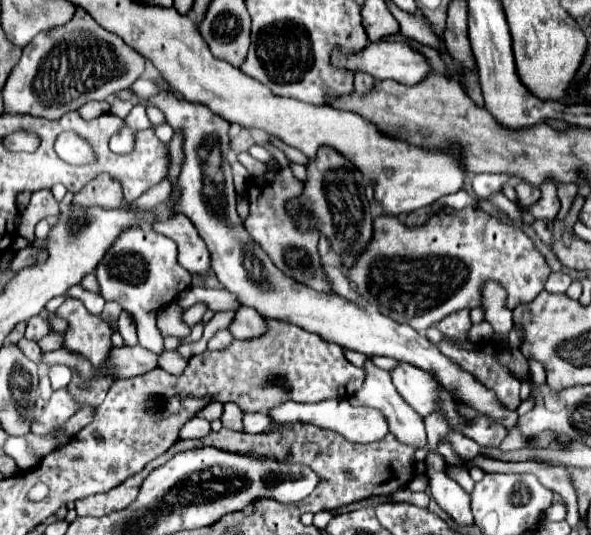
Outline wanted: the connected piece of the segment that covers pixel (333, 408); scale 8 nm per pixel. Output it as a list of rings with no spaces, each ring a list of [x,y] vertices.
[[[341,399],[340,401],[320,401],[314,405],[306,405],[306,403],[294,403],[294,401],[286,401],[278,407],[274,407],[270,411],[270,415],[274,417],[276,423],[288,423],[288,421],[304,421],[304,423],[314,423],[318,427],[324,429],[332,429],[342,433],[348,441],[354,443],[372,443],[372,441],[380,441],[388,435],[388,423],[382,417],[380,411],[368,407],[351,407],[348,399]]]

